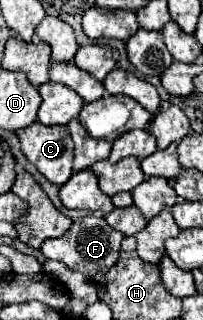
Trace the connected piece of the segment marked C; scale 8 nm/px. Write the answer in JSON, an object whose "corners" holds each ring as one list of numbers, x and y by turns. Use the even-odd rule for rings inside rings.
{"corners":[[32,123,16,131,22,153,30,163,52,183,64,185,72,175,72,157,74,145,68,135,66,125,46,127,42,123]]}

